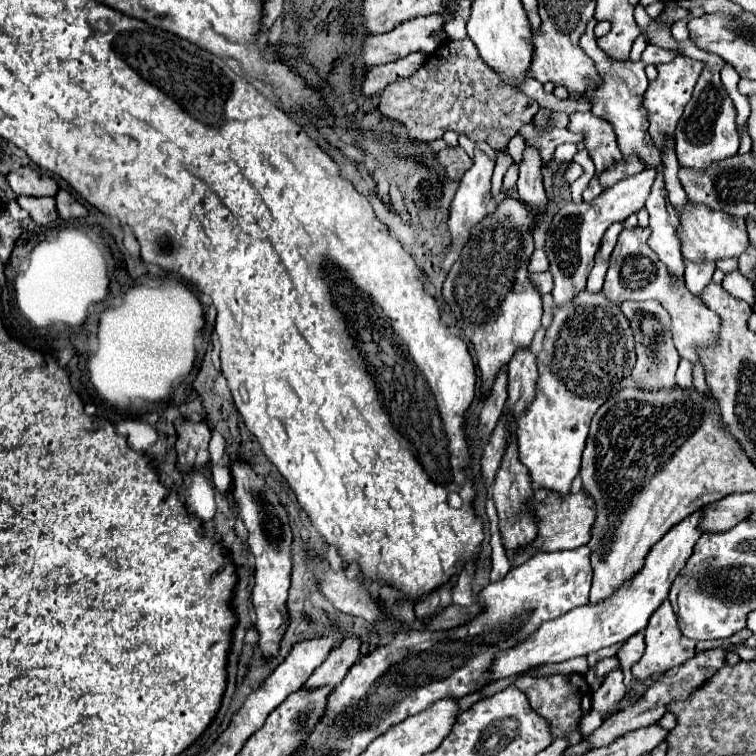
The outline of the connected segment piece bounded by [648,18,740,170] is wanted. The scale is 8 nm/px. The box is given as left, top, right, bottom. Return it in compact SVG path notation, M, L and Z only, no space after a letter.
M654 18L650 22L650 28L648 28L650 44L656 44L660 48L672 48L672 50L676 48L680 54L686 54L694 60L706 62L706 68L700 76L700 82L694 88L692 100L686 104L686 110L684 110L684 114L678 122L678 128L676 128L676 156L678 156L680 166L686 166L692 170L706 170L714 162L720 162L722 158L734 156L740 146L740 136L738 136L736 124L734 124L736 110L734 110L734 104L732 104L728 92L724 90L724 86L720 82L720 70L726 66L726 60L718 58L716 54L710 54L706 50L696 48L692 42L682 42L682 44L676 42L670 34L670 28L666 28L658 22L660 22L660 18Z

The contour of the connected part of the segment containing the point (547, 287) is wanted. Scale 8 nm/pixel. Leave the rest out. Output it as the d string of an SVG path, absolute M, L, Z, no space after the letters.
M549 271L543 273L531 273L530 280L537 287L540 294L549 294L553 288L553 278Z

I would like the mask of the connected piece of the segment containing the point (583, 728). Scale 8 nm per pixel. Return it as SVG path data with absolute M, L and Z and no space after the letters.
M592 708L590 714L586 714L586 718L582 718L582 722L578 724L578 732L586 738L586 734L592 734L600 724L602 724L602 716Z

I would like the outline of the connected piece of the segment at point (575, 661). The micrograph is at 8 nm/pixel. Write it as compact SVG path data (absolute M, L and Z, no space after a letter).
M575 657L562 663L548 664L538 669L528 671L524 674L529 674L537 677L548 676L553 674L571 674L571 673L586 673L589 666L585 657Z

